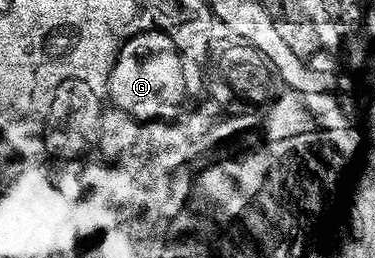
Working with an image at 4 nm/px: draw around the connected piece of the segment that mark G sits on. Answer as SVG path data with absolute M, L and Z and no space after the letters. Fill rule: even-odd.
M156 28L139 30L122 45L110 72L107 88L110 103L140 122L170 119L185 100L185 80L181 76L183 58L173 40Z

